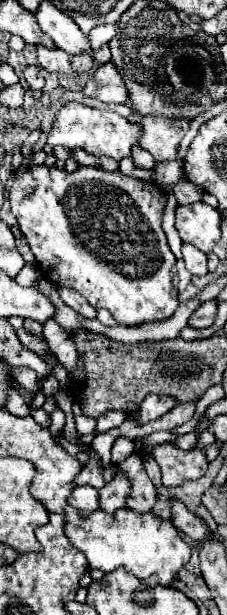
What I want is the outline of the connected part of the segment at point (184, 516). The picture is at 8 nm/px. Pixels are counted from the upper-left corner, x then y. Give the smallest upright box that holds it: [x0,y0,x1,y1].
[170,497,206,541]

